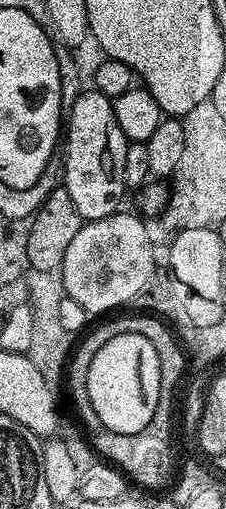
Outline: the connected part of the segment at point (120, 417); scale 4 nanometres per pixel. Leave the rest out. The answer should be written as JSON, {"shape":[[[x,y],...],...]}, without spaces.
{"shape":[[[142,338],[135,340],[119,340],[110,343],[109,347],[102,351],[99,360],[93,365],[93,374],[87,375],[87,396],[99,416],[102,427],[113,433],[139,433],[151,418],[155,416],[156,405],[159,404],[160,394],[160,372],[161,355],[157,354],[149,347],[149,342],[144,342]]]}

